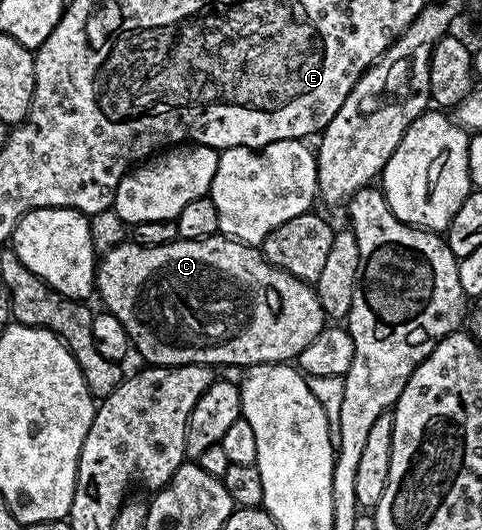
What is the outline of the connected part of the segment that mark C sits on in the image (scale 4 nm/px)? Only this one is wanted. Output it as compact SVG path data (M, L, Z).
M216 235L205 239L182 239L164 245L136 245L124 243L113 247L108 253L102 254L97 261L95 275L97 297L103 300L102 308L111 313L117 319L121 319L121 327L125 327L128 337L131 339L134 352L139 352L144 357L148 366L153 365L210 365L220 367L222 365L237 365L250 367L252 365L278 365L280 363L294 362L317 339L317 335L325 328L325 314L319 296L308 282L297 279L285 271L271 265L263 257L262 252L254 245L247 245L244 241L235 241L231 237Z

